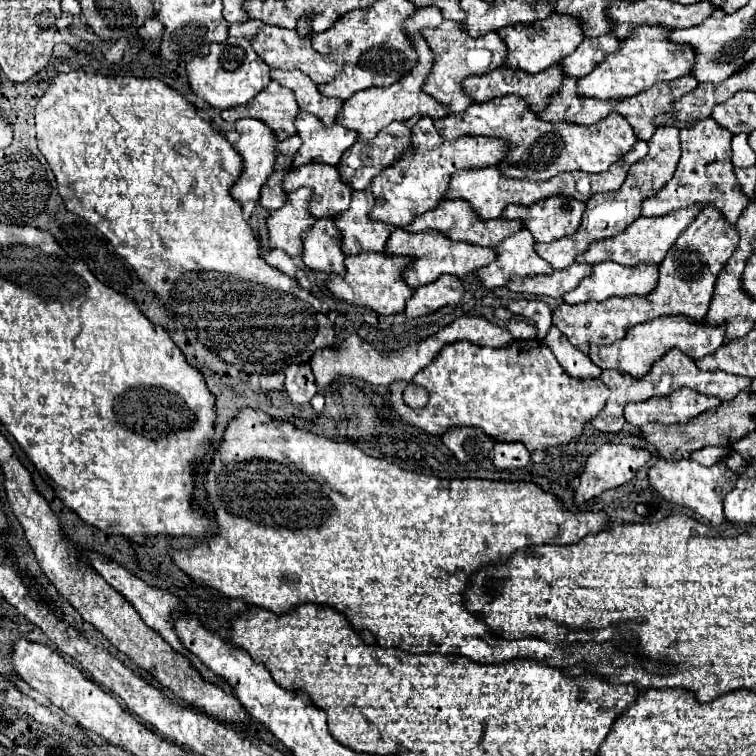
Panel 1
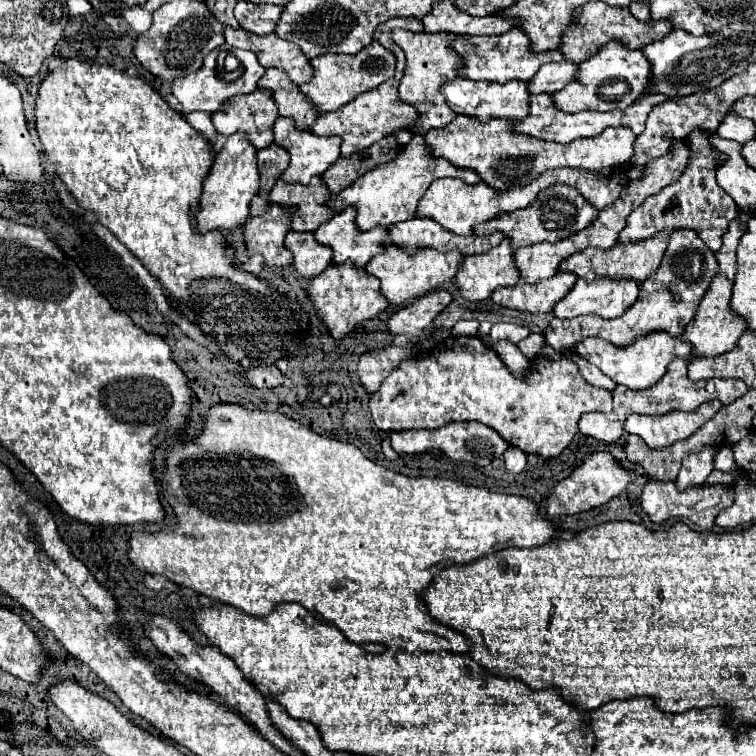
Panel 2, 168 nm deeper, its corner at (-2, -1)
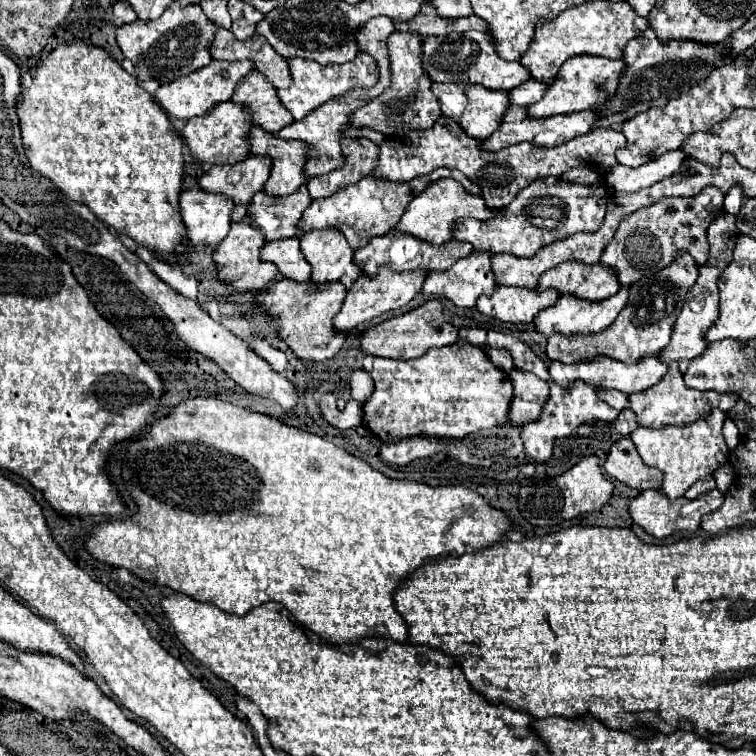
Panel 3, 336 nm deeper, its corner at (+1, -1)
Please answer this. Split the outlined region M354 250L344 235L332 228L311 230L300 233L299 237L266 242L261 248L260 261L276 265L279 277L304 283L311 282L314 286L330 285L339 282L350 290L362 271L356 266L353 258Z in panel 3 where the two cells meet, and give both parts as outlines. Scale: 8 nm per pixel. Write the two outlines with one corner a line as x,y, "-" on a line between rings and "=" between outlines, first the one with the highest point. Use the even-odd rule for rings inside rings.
332,228
326,230
311,230
308,233
300,233
300,254
306,259
311,268
311,275
308,282
314,286
330,285
339,282
350,290
357,278
362,276
362,271
356,266
353,258
354,250
351,249
349,242
344,235
=
287,238
266,242
261,248
260,261
276,265
279,277
308,282
311,268
300,254
300,238

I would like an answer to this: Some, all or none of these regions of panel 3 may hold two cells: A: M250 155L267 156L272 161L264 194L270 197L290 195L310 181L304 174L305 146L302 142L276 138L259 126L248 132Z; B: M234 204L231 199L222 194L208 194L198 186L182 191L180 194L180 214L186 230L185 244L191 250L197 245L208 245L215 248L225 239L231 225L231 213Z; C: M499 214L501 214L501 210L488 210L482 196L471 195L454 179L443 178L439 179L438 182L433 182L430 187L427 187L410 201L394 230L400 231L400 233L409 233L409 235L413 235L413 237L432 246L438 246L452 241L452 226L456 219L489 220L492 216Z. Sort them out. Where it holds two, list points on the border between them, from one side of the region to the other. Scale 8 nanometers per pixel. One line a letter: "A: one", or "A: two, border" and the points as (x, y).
A: one
B: one
C: one

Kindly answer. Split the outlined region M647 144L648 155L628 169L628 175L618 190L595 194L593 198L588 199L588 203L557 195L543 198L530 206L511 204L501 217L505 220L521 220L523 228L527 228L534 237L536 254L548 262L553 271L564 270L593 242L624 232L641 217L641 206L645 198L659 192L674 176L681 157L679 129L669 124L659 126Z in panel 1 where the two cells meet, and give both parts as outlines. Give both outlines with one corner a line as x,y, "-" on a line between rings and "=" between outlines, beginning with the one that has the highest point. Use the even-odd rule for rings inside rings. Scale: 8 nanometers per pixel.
669,124
659,126
654,131
654,135
648,139
647,144
649,146
648,155
628,169
628,175
618,190
595,194
593,198
588,199
586,211
582,215
582,221
575,234
548,243
535,243
536,254
548,262
553,271
564,270
571,266
579,254
584,253
593,242
612,238
624,232
637,218
641,217
641,206
643,206
645,198
652,197
653,194
659,192
674,176
681,157
679,129
=
557,195
543,198
530,206
508,205
501,217
505,220
521,220
523,228
527,228
534,237
534,243
548,243
575,234
582,221
584,211
586,211
585,202

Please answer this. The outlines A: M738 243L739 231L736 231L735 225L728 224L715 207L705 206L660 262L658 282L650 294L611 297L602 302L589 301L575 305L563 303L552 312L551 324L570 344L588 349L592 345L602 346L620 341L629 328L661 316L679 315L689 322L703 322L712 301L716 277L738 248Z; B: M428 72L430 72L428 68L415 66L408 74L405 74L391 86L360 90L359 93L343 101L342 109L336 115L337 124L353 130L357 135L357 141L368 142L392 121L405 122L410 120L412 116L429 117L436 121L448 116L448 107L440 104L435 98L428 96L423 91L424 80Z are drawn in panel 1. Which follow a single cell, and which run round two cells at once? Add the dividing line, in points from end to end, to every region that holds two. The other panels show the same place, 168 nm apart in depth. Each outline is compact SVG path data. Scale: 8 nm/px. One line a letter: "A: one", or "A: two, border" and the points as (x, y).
A: one
B: one

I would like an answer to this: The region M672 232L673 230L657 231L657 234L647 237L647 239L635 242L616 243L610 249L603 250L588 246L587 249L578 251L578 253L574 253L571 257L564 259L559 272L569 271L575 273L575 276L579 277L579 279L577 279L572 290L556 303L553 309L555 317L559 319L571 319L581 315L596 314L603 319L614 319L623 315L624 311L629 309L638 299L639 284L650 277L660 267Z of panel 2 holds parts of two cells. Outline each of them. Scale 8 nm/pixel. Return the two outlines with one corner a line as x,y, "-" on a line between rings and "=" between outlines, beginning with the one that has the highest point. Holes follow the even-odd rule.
673,230
657,231
654,236
635,242
616,243
610,249
598,249
597,247
589,247
578,253
574,253
562,261
561,271
569,271
575,273
575,276
593,281
594,278
601,276
627,277
635,279
639,284
652,275
661,265
664,252
668,248
668,242
=
627,277
594,278
589,281
584,278
577,279
572,290
556,303
554,307
555,317
559,319
571,319
581,315
596,314
603,319
614,319
624,314
638,299
639,283
635,279

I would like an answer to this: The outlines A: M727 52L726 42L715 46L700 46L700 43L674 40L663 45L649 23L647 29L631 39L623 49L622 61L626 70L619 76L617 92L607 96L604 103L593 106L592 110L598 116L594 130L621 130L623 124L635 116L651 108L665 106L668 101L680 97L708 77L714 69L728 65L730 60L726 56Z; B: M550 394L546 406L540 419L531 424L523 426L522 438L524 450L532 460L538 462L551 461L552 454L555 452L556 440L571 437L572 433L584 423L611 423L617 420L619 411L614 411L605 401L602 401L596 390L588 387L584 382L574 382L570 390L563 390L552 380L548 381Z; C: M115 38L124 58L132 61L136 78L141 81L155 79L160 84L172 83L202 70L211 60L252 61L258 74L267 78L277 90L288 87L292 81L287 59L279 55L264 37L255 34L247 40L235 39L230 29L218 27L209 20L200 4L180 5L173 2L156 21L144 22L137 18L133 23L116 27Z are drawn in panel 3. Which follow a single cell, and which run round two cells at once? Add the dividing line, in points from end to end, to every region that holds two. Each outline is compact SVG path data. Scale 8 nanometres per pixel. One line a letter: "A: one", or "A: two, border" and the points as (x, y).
A: one
B: one
C: two, border (218, 27), (208, 49), (212, 59)

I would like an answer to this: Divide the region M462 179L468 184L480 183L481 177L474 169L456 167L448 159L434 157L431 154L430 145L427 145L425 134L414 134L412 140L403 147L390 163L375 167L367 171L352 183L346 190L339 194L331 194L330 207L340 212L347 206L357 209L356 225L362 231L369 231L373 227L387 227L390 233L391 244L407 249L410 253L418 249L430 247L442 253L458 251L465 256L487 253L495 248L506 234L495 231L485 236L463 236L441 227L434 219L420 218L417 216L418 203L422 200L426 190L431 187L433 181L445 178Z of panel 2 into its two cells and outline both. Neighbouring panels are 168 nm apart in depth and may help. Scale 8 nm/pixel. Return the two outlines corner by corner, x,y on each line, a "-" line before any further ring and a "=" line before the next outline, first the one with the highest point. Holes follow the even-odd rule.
414,134
412,140
400,150
394,160
367,171
341,193
331,194
329,204
336,212
344,210
347,206
356,207
356,225
362,231
369,231
376,226
390,228
395,223
416,218
418,203
426,190
431,187
433,181
445,177
462,179
468,184
480,183
481,180
474,169
456,167
448,159
434,157
430,145
427,145
425,140
425,134
=
420,218
395,223
388,228
391,244
407,249
410,253
418,249
430,247
442,253
458,251
465,256
487,253
495,248
506,234
502,231
495,231
485,236
463,236
441,227
434,219

